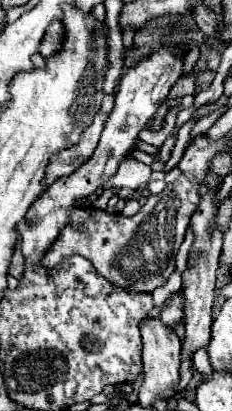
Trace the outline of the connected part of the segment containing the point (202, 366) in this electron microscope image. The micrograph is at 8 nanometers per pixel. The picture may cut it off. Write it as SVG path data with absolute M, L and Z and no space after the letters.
M200 348L196 354L194 354L194 368L202 374L202 380L210 380L210 374L212 374L212 368L208 364L208 352L206 348Z

